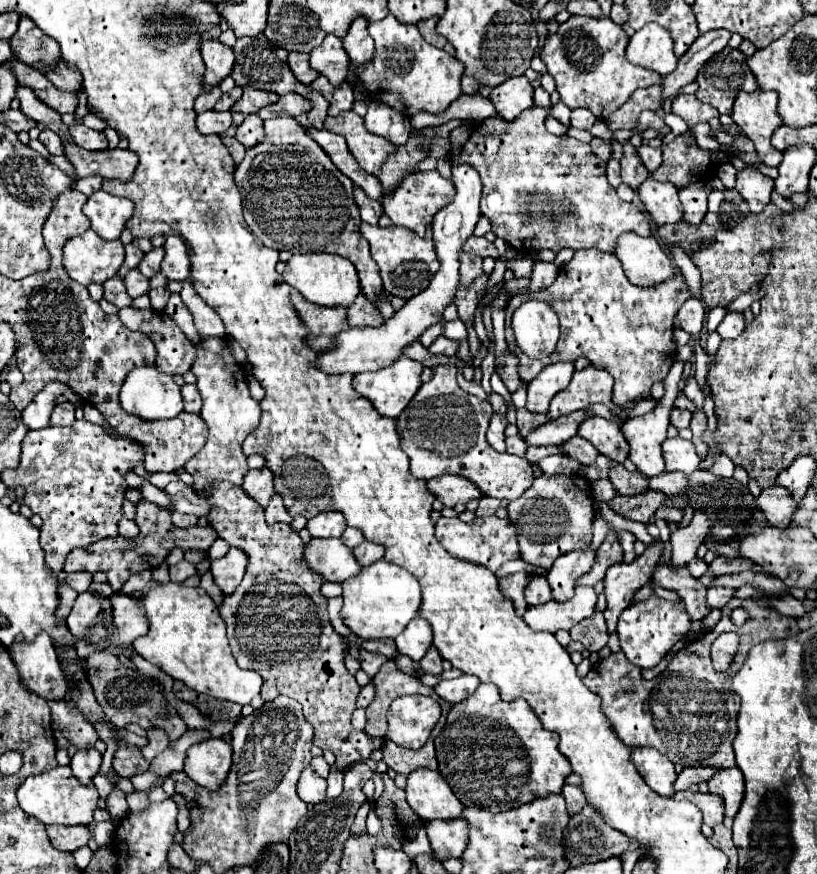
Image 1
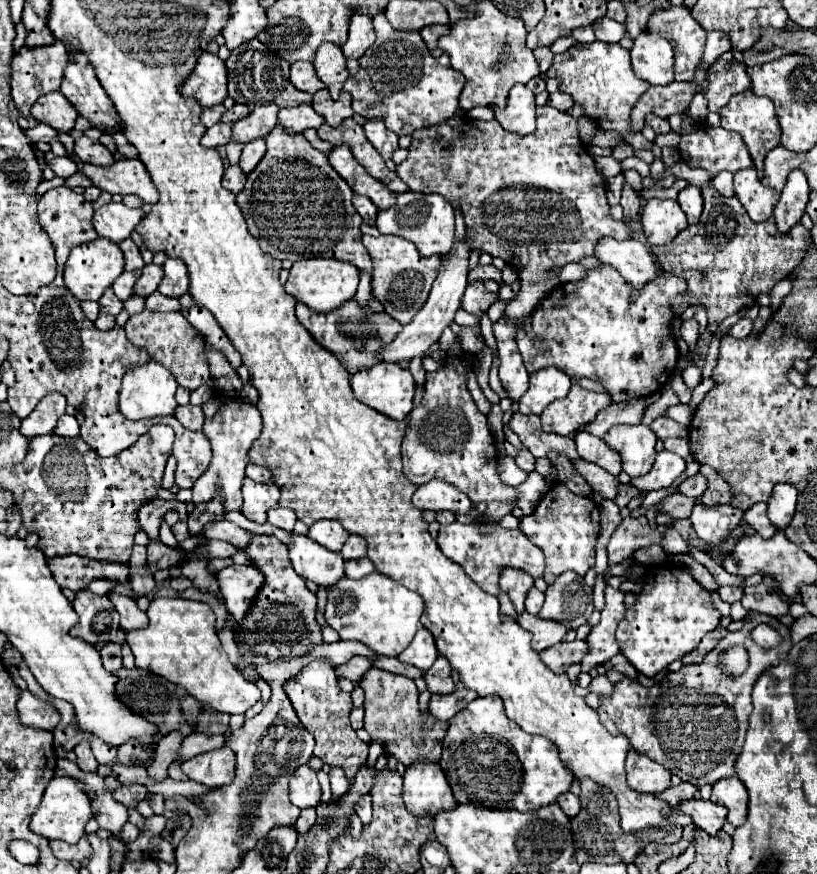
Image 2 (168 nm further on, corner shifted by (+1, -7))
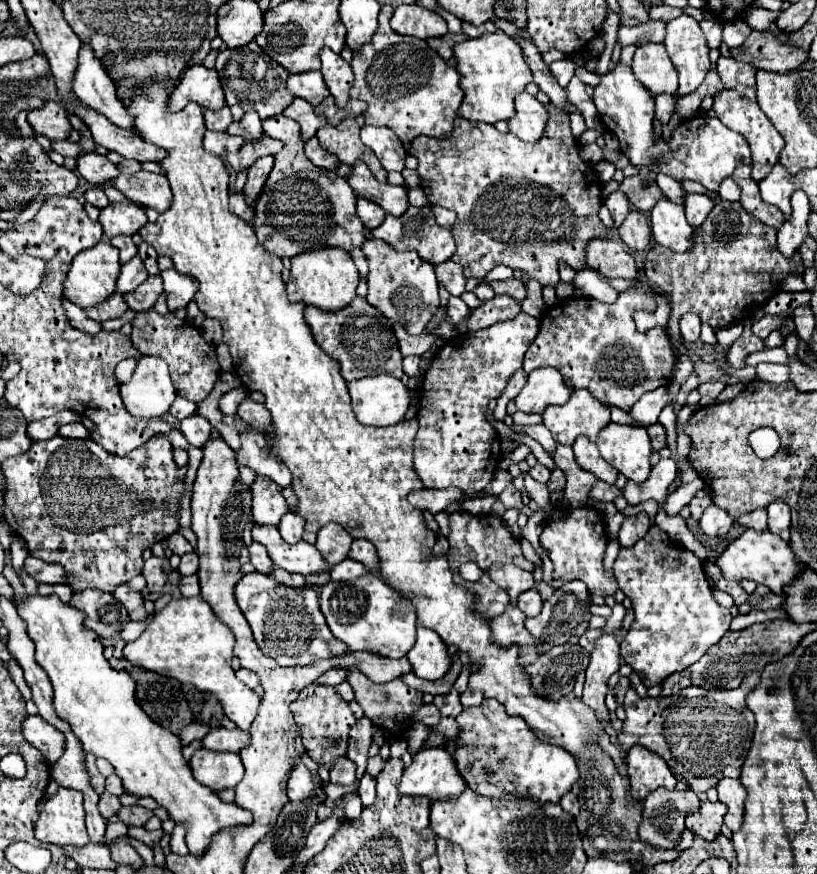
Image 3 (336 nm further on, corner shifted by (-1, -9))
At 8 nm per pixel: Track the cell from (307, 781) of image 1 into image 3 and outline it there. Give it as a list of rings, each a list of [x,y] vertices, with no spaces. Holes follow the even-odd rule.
[[[300,762],[292,768],[290,780],[288,780],[288,798],[292,802],[302,802],[306,798],[312,798],[312,792],[316,790],[312,782],[312,772]]]

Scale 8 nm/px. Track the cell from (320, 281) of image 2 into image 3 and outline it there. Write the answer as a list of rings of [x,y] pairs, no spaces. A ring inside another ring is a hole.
[[[322,248],[294,256],[290,282],[286,284],[290,302],[304,302],[320,310],[340,310],[356,298],[356,286],[360,282],[352,256],[340,248]]]

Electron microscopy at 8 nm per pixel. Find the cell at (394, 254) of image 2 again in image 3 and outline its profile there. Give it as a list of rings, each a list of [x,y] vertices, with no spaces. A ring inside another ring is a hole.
[[[376,238],[366,240],[362,246],[362,252],[370,266],[366,300],[374,308],[378,308],[384,316],[402,324],[408,330],[408,334],[422,334],[430,316],[440,306],[438,280],[436,280],[434,266],[422,260],[418,252],[412,252],[412,250],[396,252],[390,244]]]

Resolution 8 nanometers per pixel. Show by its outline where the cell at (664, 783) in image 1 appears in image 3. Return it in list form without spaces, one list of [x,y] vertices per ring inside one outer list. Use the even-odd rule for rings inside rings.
[[[632,746],[628,752],[628,778],[630,794],[634,800],[644,800],[648,792],[664,786],[674,788],[676,778],[672,776],[666,762],[650,750]]]

